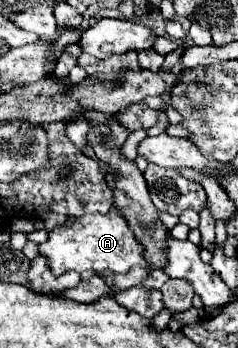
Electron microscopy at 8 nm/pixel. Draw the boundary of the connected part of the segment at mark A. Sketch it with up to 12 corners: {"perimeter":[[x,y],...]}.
{"perimeter":[[121,215],[55,227],[39,253],[53,275],[147,267]]}

